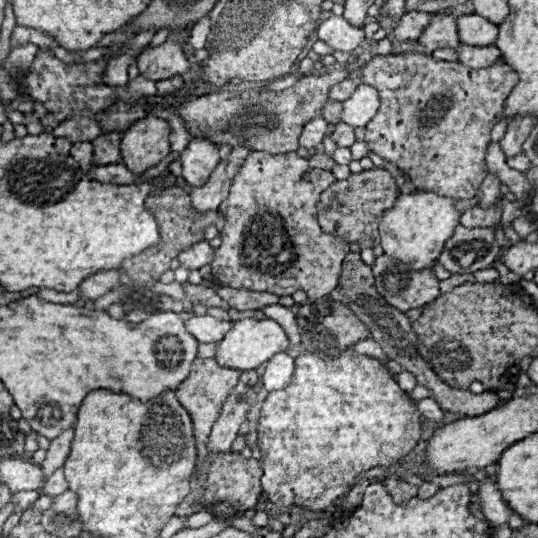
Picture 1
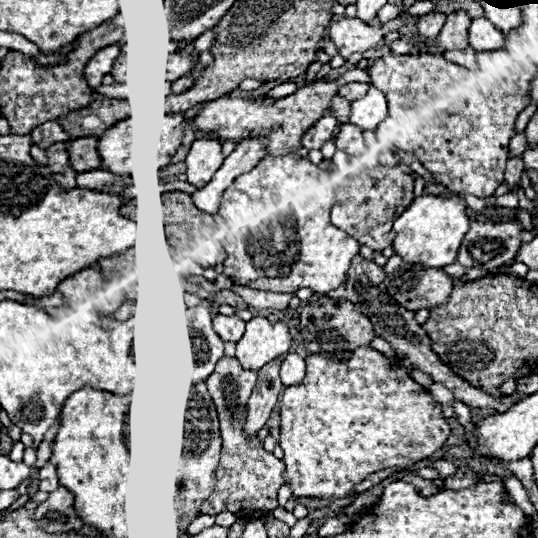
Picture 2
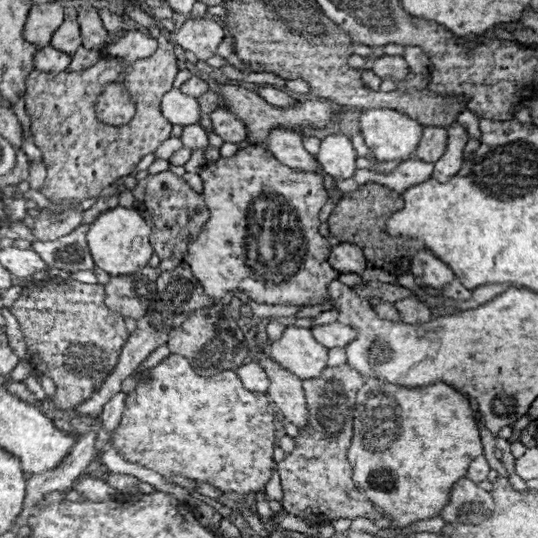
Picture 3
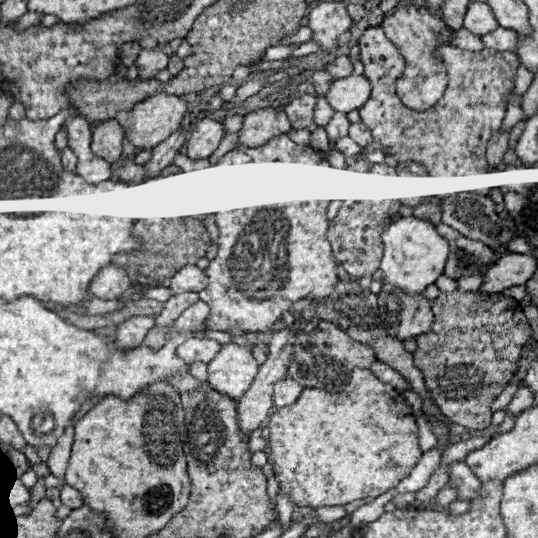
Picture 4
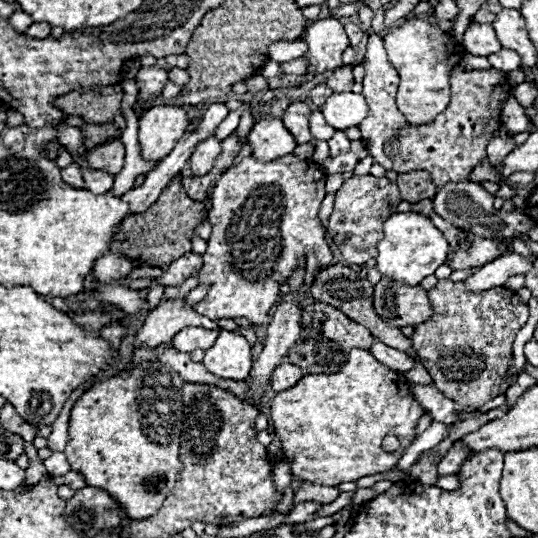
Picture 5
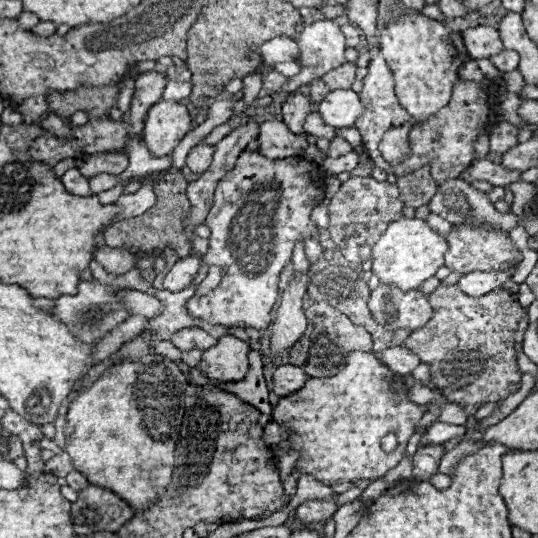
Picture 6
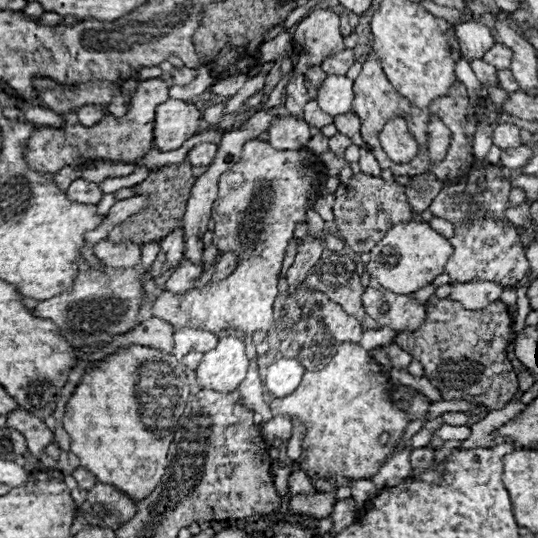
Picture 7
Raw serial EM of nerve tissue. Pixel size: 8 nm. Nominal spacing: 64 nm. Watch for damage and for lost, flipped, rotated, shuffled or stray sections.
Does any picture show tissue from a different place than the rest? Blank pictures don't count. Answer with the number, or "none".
none

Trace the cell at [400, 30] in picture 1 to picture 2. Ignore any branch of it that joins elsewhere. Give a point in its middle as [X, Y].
[427, 27]

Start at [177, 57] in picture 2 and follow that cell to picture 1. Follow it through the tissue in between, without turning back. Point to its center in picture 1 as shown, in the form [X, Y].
[157, 64]

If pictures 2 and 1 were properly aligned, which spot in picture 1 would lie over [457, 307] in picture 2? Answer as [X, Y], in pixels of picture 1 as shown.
[442, 311]

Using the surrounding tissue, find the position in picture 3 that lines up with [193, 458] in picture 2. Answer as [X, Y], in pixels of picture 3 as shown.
[377, 458]

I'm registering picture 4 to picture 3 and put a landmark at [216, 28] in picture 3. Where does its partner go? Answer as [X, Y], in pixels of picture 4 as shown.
[318, 10]

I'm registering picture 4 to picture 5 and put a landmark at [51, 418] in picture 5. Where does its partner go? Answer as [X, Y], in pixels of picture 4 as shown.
[52, 435]

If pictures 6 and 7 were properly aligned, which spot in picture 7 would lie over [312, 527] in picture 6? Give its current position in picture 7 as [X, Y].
[301, 528]

